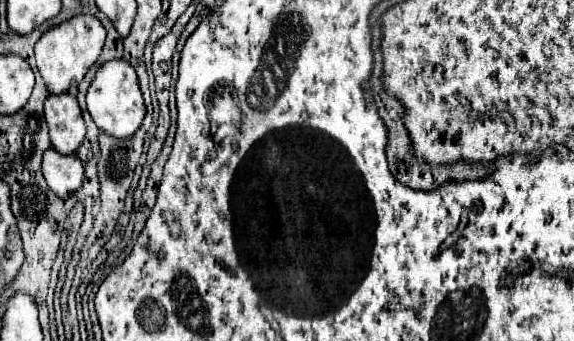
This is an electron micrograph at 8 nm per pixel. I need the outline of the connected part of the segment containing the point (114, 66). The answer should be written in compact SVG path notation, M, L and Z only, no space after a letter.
M124 58L110 60L110 62L104 62L102 66L98 66L96 76L88 88L86 102L88 102L88 112L94 118L96 126L118 138L132 136L140 128L140 124L146 116L146 106L142 100L140 84L138 84L138 74L132 68L132 64L128 64L128 60L124 60Z

